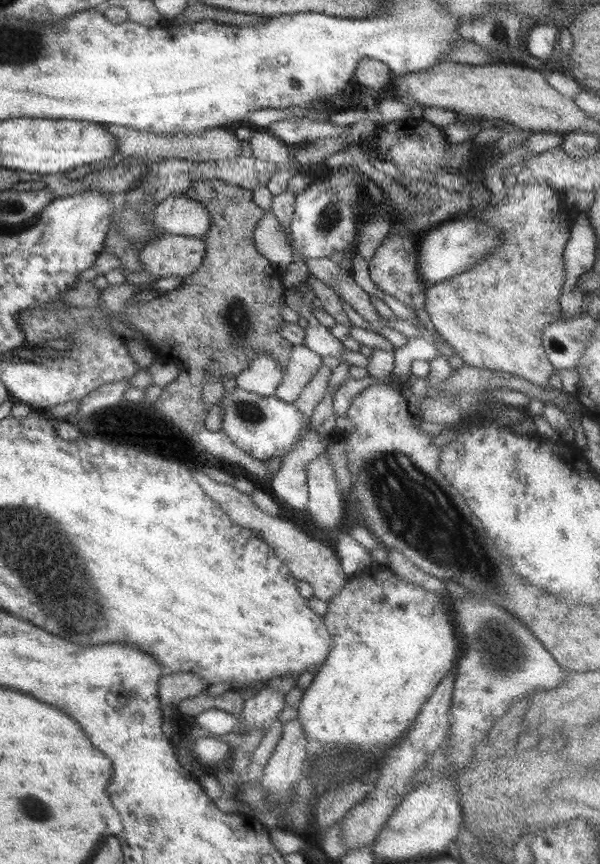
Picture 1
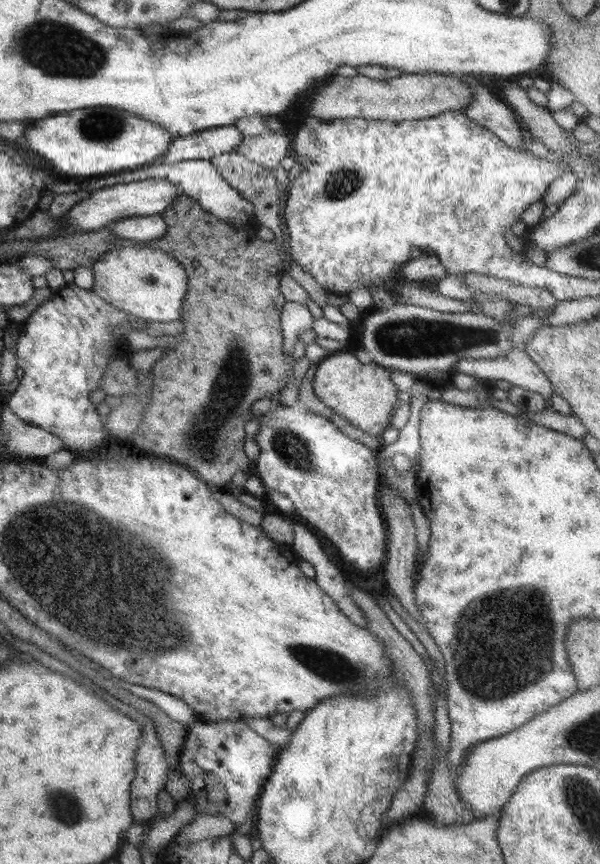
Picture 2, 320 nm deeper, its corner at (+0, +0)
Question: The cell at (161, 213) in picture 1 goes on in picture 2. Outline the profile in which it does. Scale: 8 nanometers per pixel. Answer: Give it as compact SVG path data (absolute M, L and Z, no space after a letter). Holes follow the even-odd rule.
M151 214L120 218L107 223L103 228L110 230L116 238L145 242L163 236L165 223L160 214Z

